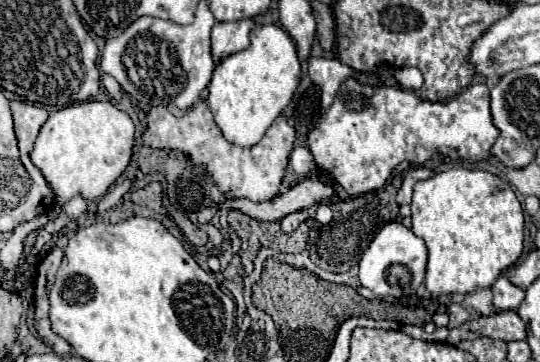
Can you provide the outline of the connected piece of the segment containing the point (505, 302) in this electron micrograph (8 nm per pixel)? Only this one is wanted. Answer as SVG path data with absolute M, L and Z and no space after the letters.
M506 277L496 279L496 283L492 285L492 293L494 293L494 307L500 311L516 311L524 299L524 291L512 285Z

